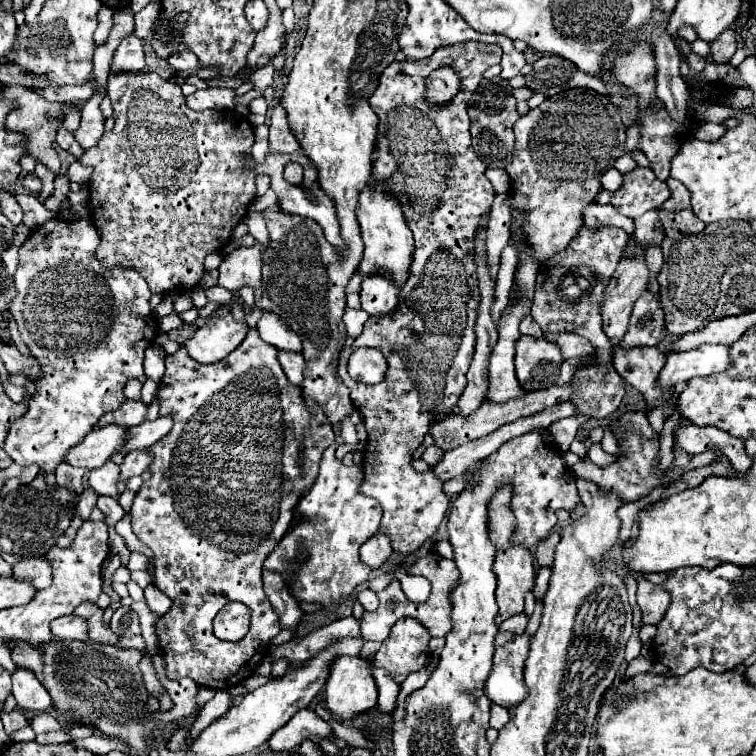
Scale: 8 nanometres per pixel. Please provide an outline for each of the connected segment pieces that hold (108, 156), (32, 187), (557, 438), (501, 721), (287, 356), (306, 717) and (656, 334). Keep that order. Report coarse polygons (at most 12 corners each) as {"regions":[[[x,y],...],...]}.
{"regions":[[[108,78],[98,260],[186,292],[256,198],[254,128]],[[32,172],[24,178],[24,188],[34,196],[42,190],[42,180]],[[572,416],[550,424],[554,442],[566,452],[588,416]],[[494,704],[490,726],[500,730],[508,722],[508,710]],[[280,352],[278,360],[290,384],[304,380],[306,360],[302,354]],[[312,710],[296,712],[268,740],[274,752],[288,752],[304,740],[332,736],[330,722]],[[648,290],[636,300],[626,348],[656,346],[666,336],[664,312]]]}

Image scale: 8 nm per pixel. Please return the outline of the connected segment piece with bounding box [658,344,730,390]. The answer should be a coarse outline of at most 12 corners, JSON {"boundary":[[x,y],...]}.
{"boundary":[[708,344],[674,352],[660,370],[668,390],[692,376],[710,376],[730,364],[728,346]]}

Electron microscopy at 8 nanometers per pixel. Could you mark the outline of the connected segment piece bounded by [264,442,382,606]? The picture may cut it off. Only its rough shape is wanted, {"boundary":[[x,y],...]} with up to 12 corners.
{"boundary":[[334,458],[264,560],[300,602],[338,606],[370,578],[382,508]]}

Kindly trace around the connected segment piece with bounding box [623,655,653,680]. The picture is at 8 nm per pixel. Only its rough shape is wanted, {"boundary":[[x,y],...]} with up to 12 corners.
{"boundary":[[642,655],[628,664],[623,679],[648,672],[653,661]]}

